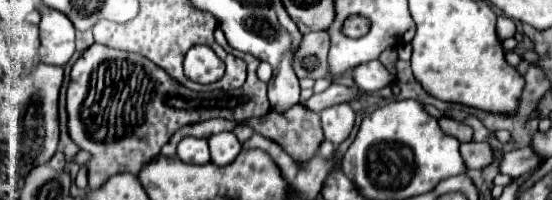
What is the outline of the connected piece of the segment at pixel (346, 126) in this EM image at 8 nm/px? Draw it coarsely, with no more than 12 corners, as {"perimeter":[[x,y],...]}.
{"perimeter":[[350,104],[322,110],[326,140],[338,146],[350,136],[356,114]]}

